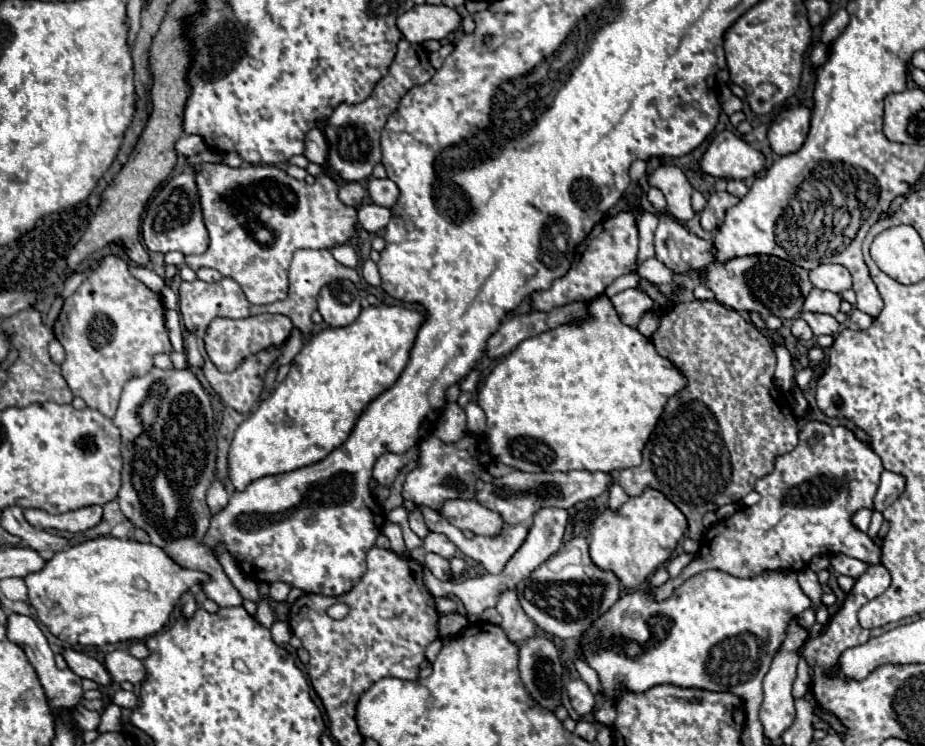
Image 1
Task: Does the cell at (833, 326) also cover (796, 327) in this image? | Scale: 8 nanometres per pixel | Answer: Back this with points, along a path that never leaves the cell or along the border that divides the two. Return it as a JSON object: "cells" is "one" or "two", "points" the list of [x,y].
{"cells":"two","points":[[800,317],[802,319],[805,319],[805,322],[809,324],[815,338]]}

